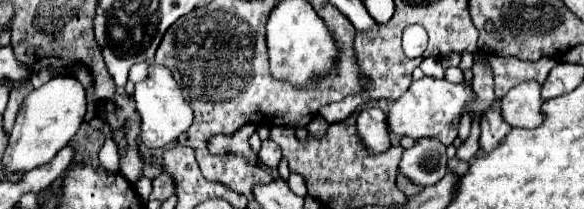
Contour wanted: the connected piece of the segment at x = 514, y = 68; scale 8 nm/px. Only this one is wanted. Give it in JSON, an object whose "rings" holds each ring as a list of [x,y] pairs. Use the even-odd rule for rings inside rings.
{"rings":[[[488,54],[488,60],[494,70],[494,92],[496,96],[504,96],[510,88],[526,82],[526,80],[538,80],[544,82],[550,70],[558,64],[556,58],[542,58],[536,62],[524,62],[518,58],[504,58],[504,56],[492,56]]]}

